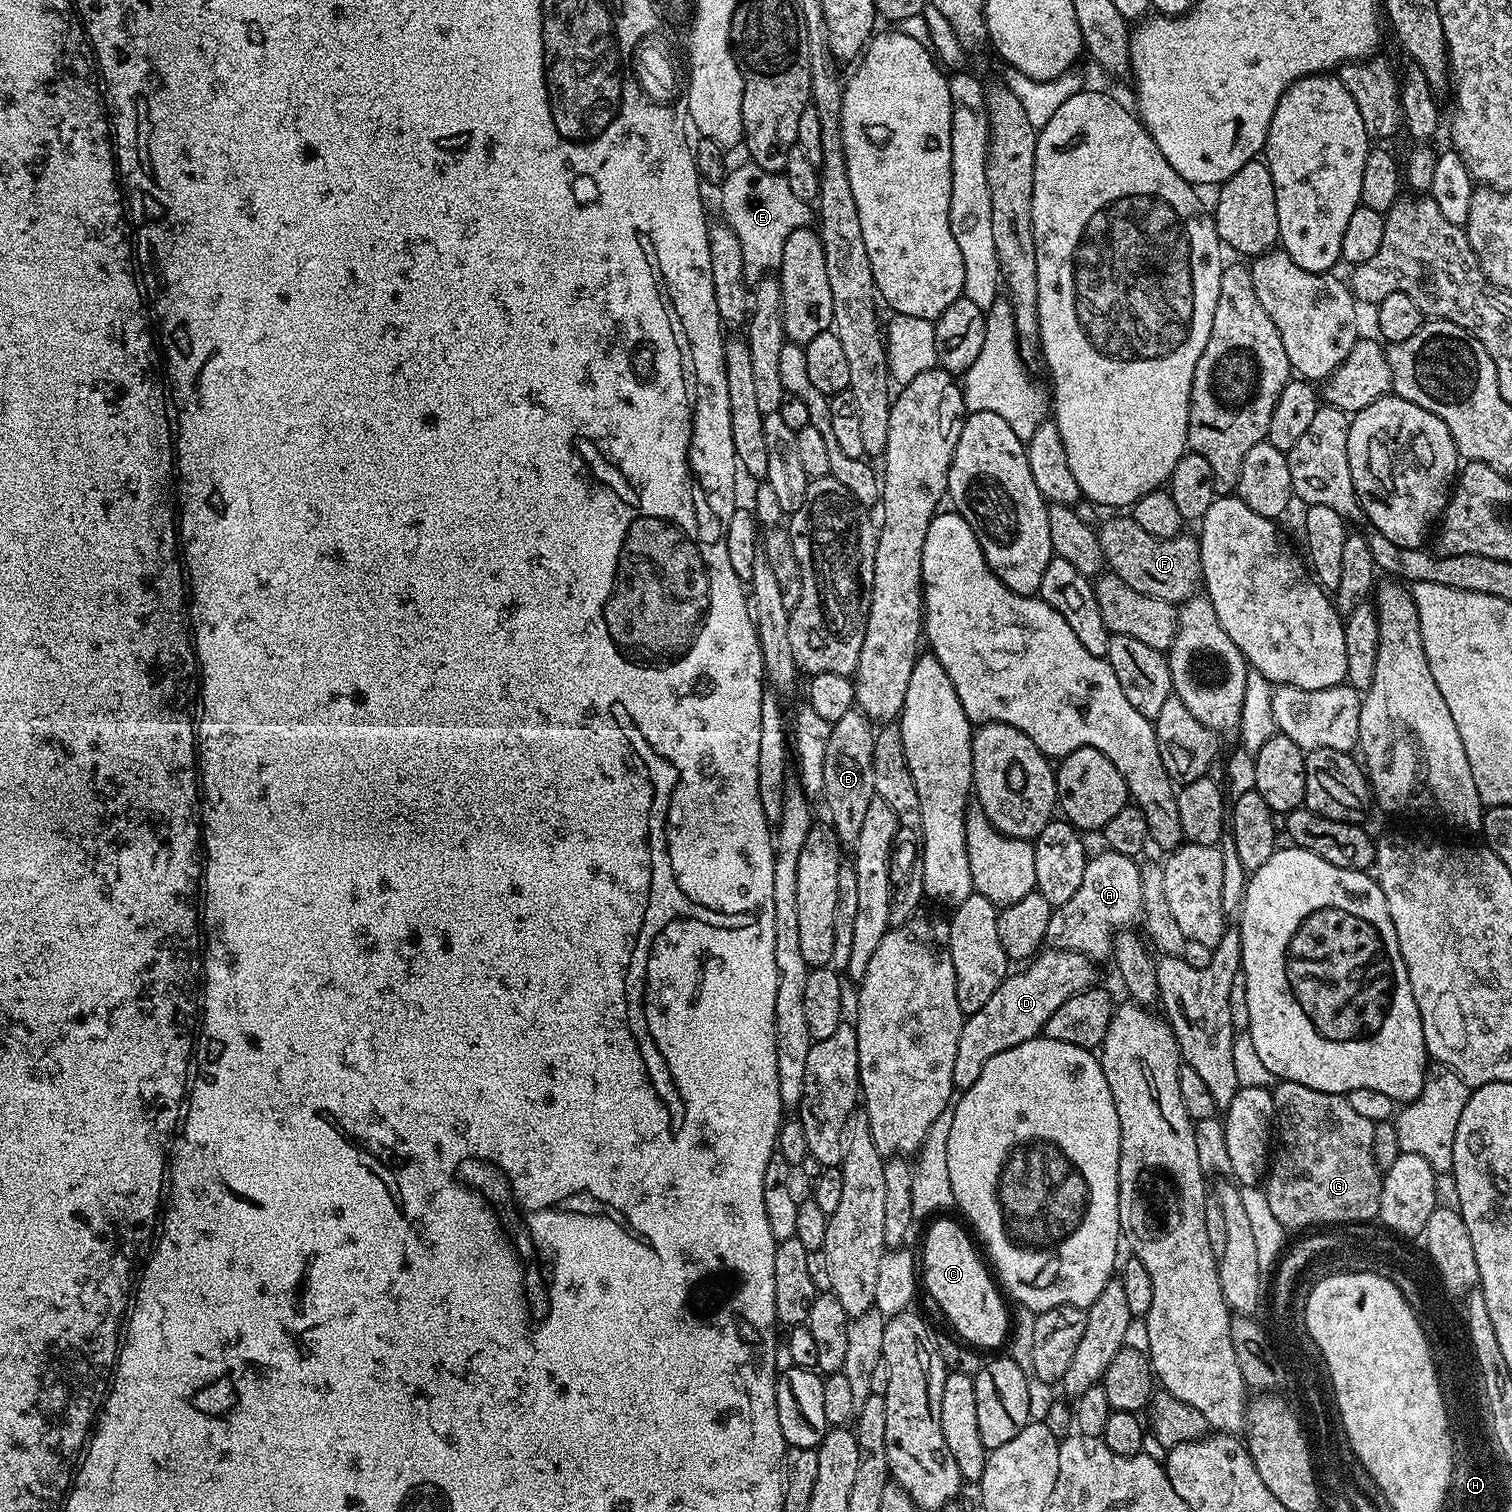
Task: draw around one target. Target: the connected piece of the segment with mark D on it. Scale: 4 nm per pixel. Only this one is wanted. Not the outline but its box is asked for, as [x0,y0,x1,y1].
[954,950,1097,1089]

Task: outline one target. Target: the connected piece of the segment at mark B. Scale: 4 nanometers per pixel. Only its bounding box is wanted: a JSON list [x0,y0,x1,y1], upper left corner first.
[820,709,876,847]

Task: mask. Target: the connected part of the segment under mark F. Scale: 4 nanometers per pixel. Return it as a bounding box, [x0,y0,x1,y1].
[1098,514,1202,606]

